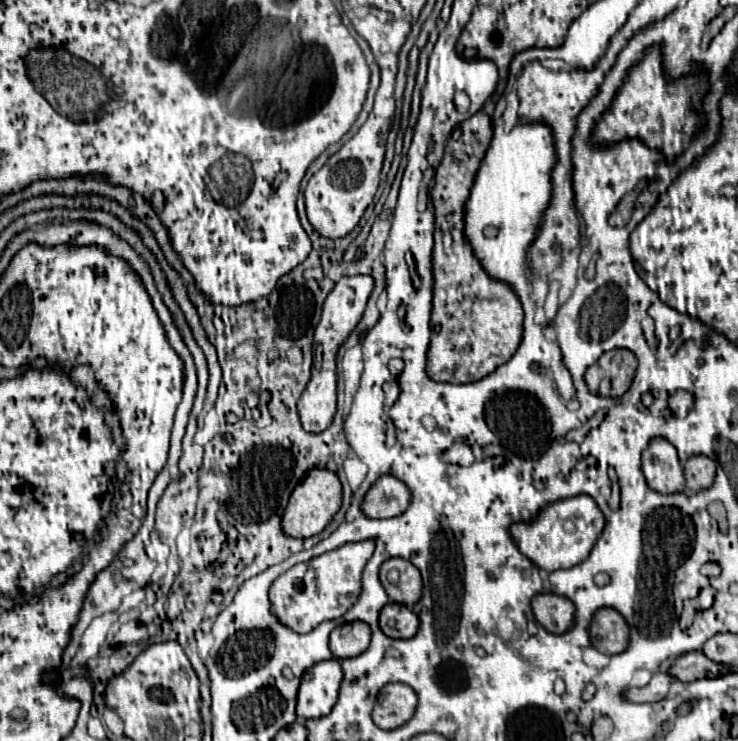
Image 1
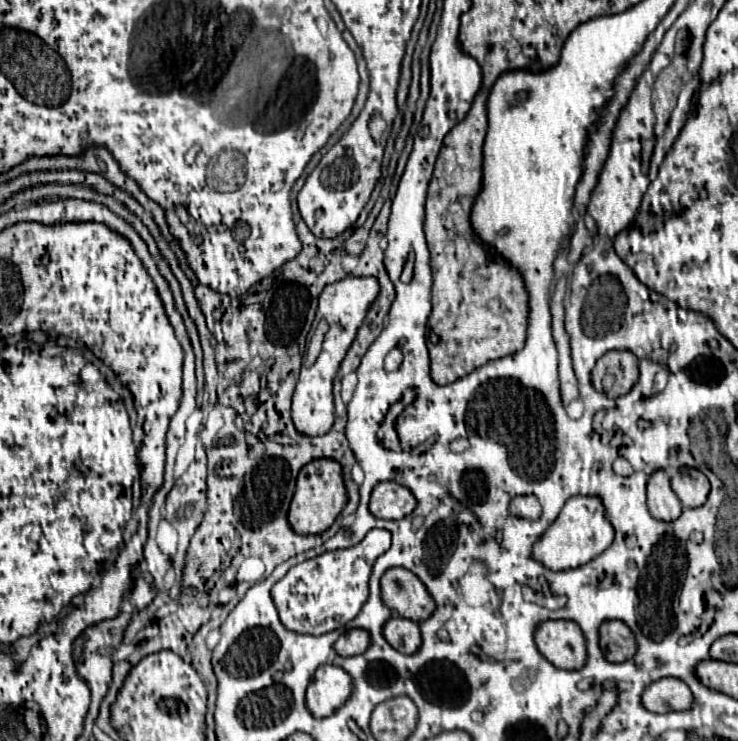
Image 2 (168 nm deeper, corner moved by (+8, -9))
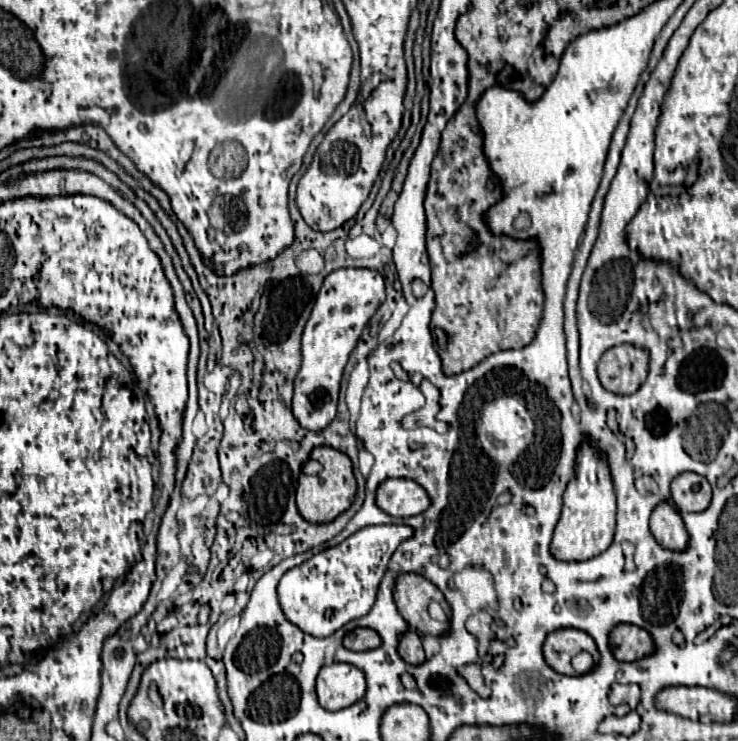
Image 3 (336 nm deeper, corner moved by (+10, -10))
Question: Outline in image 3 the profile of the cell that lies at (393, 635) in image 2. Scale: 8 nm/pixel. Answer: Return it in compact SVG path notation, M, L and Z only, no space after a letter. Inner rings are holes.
M407 630L401 640L399 640L399 656L407 662L407 664L421 664L425 660L425 652L423 652L423 646L421 646L421 638L417 632L413 630Z

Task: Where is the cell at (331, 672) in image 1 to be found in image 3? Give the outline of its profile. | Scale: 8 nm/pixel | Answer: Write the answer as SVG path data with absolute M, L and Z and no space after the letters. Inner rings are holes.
M337 662L321 668L317 676L317 698L325 710L335 712L361 700L365 686L365 676L357 666Z

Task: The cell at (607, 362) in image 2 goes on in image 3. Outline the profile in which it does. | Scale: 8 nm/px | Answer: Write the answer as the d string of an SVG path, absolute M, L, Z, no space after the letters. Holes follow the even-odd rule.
M631 344L609 348L597 364L599 382L613 394L633 394L645 382L647 370L649 354Z

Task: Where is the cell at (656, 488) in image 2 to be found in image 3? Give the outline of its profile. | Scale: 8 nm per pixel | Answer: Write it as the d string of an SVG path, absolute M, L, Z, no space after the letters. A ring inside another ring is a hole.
M659 502L651 514L651 532L659 544L671 550L683 550L687 546L687 530L675 504Z

